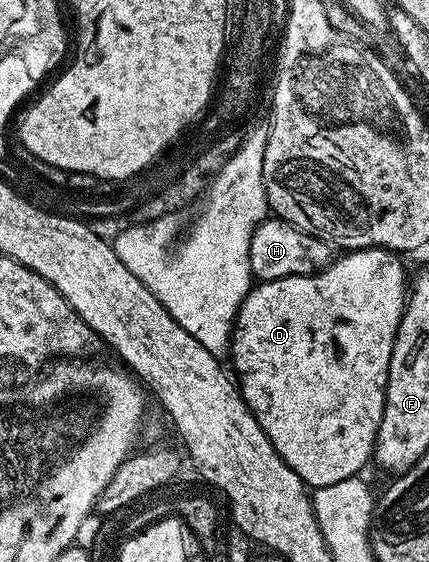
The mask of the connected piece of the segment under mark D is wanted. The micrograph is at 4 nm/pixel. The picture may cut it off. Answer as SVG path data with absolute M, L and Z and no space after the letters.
M359 248L347 251L335 259L322 272L315 276L285 276L279 280L264 280L255 283L240 306L238 316L234 320L234 333L230 336L229 359L234 359L233 371L236 383L242 389L242 397L252 410L256 422L260 422L260 430L268 434L276 454L284 458L284 462L311 489L330 486L358 476L361 468L371 463L374 455L376 434L380 430L380 418L384 418L384 402L386 401L386 383L388 382L388 366L392 358L392 346L396 338L396 330L402 321L402 312L406 309L408 299L408 272L402 265L403 257L387 248Z

